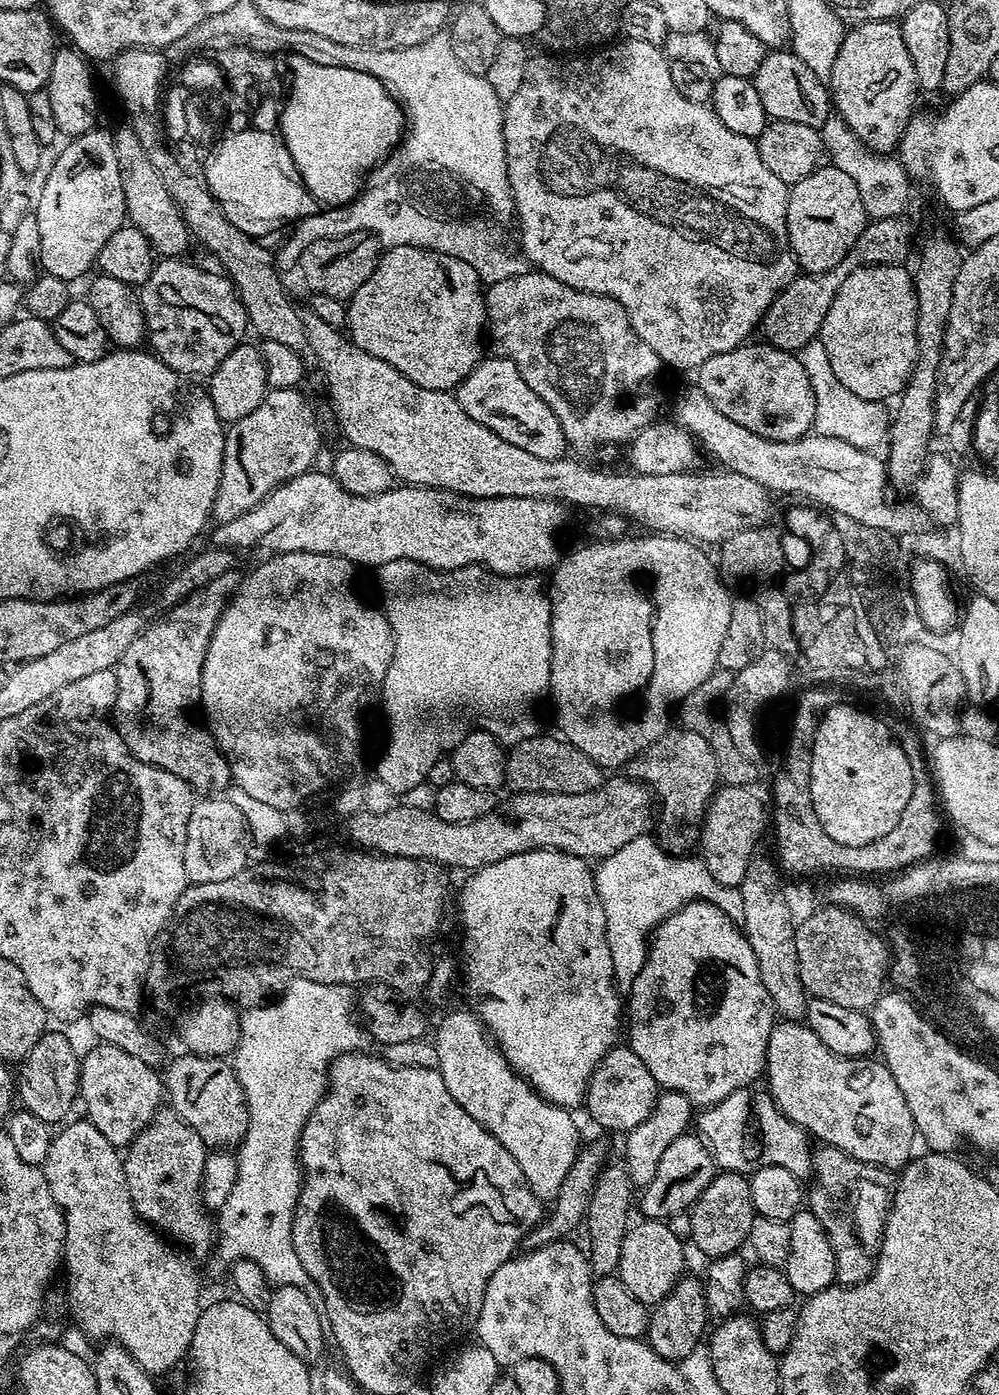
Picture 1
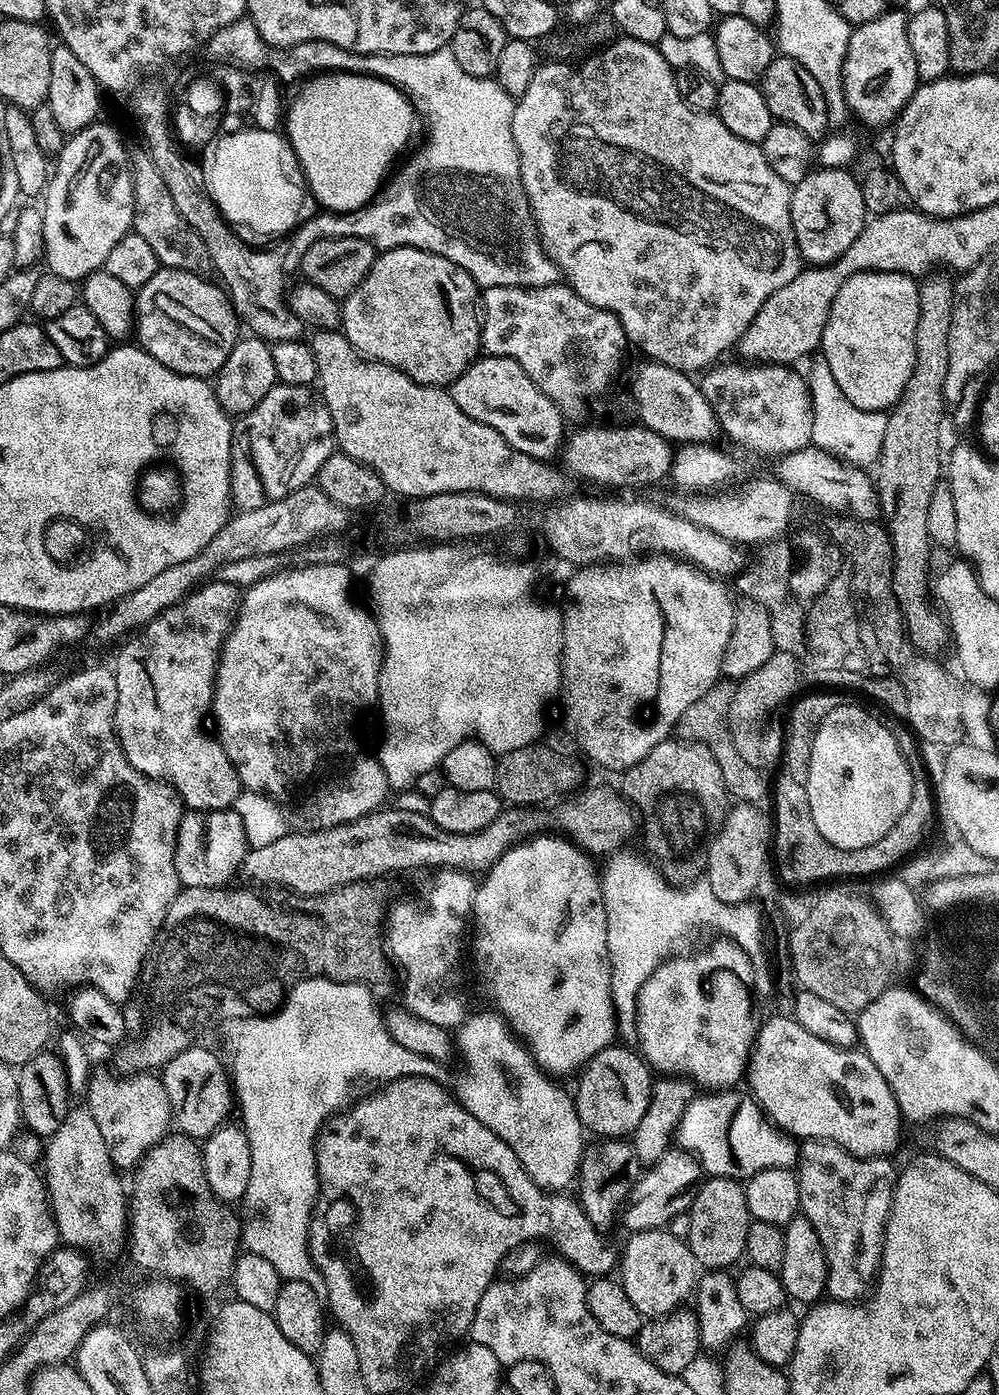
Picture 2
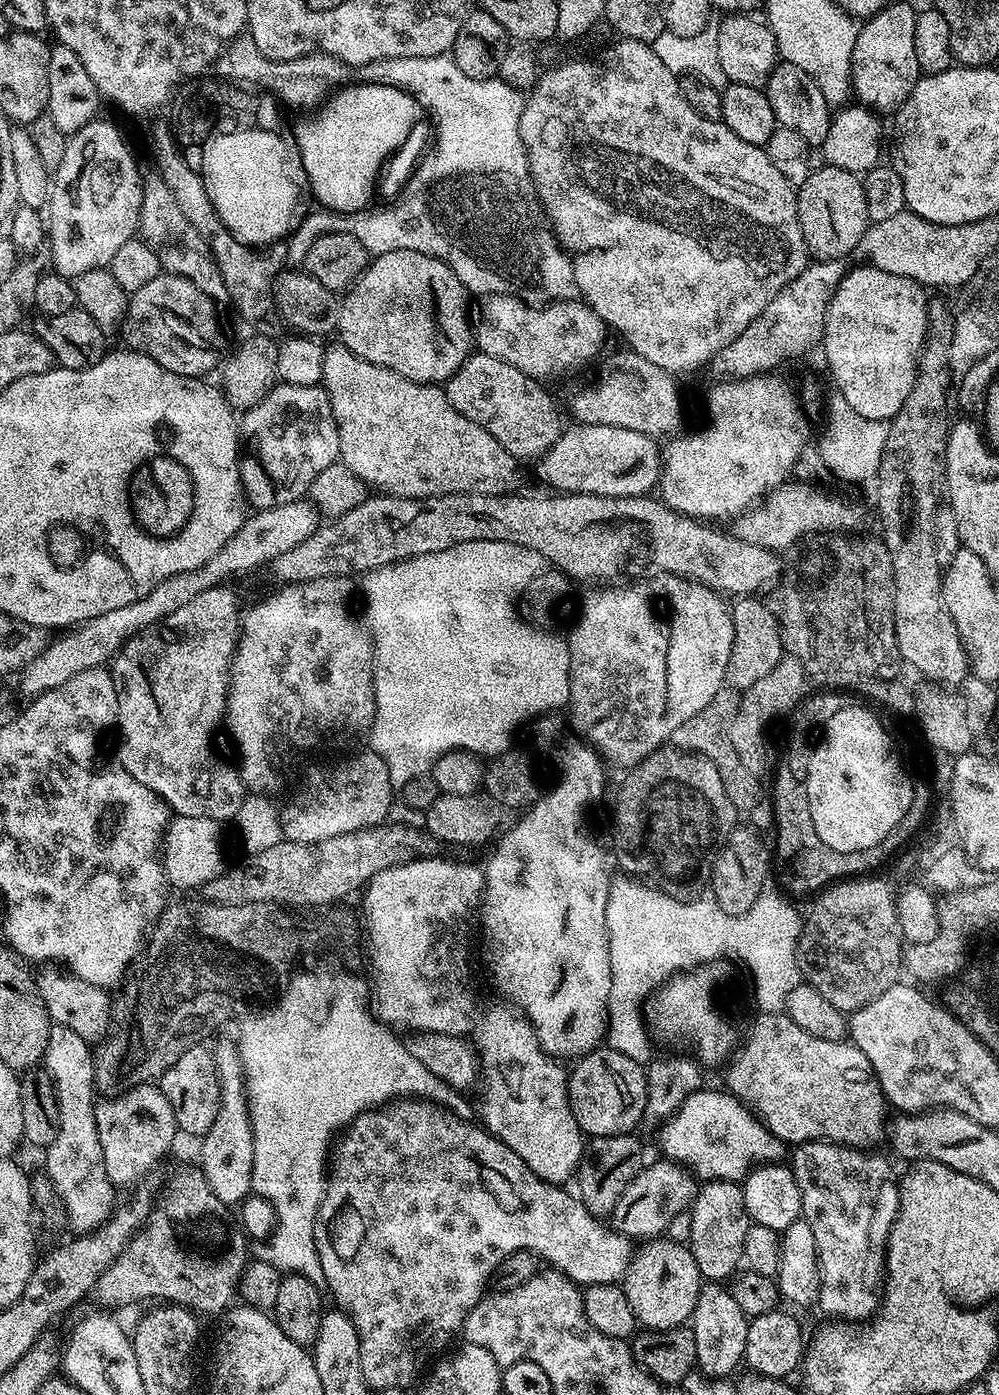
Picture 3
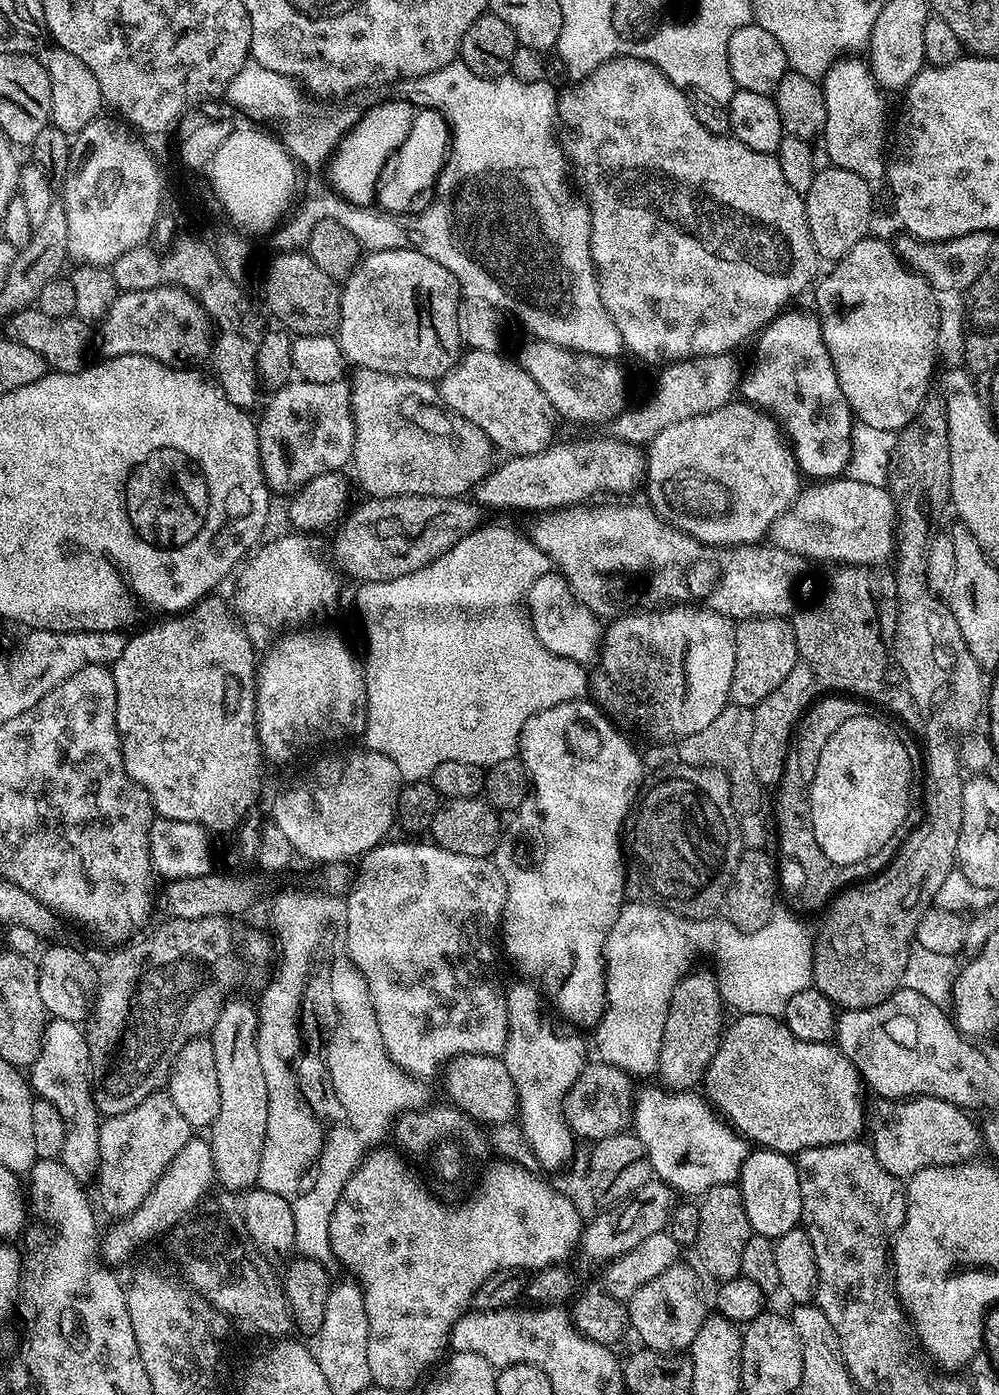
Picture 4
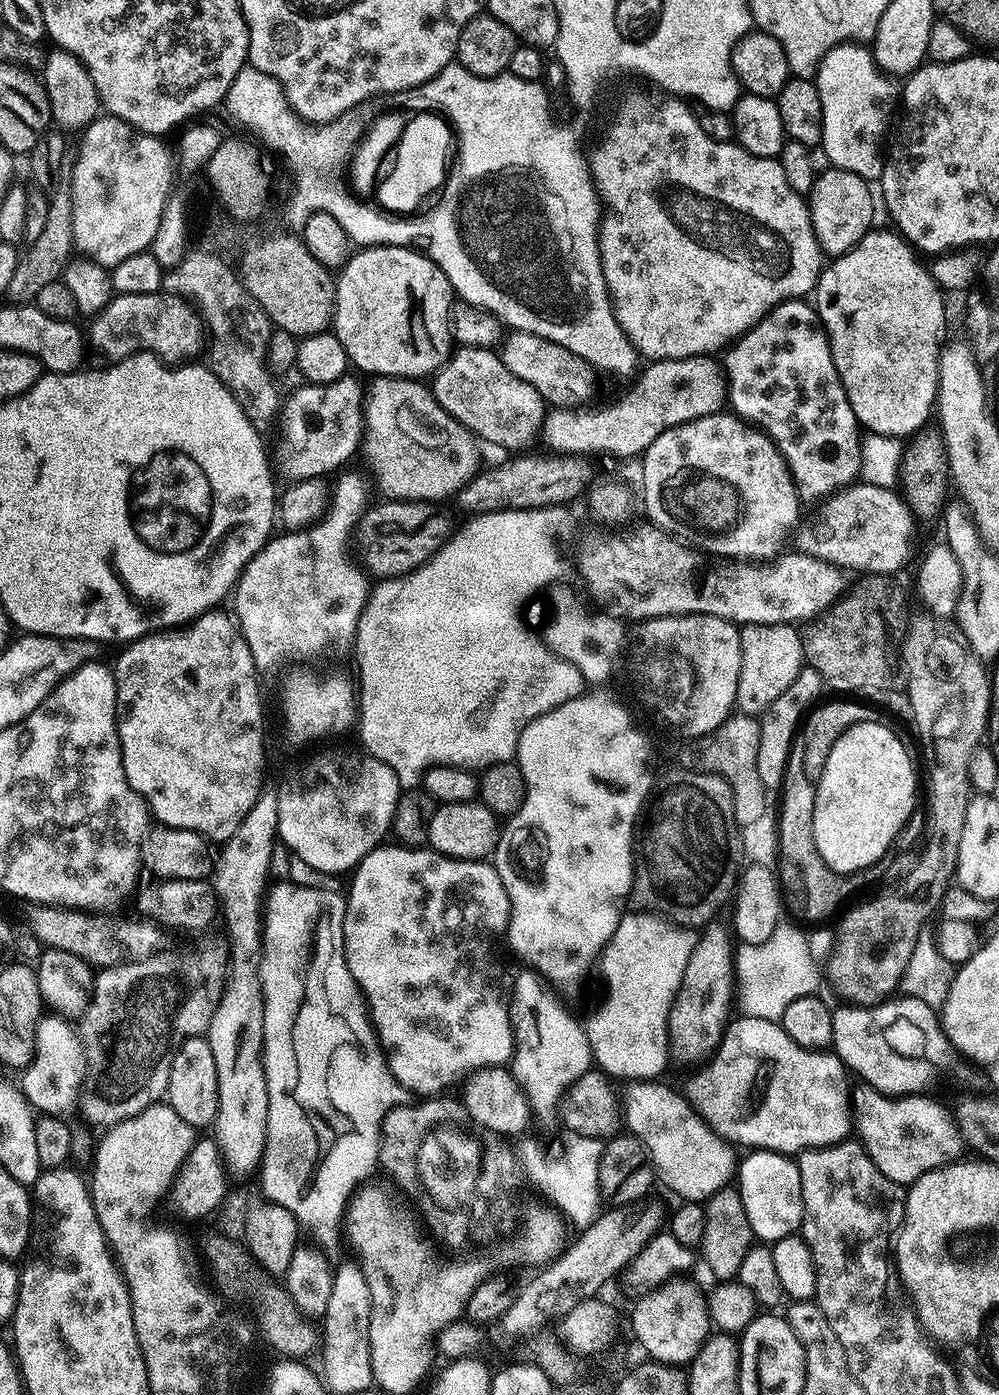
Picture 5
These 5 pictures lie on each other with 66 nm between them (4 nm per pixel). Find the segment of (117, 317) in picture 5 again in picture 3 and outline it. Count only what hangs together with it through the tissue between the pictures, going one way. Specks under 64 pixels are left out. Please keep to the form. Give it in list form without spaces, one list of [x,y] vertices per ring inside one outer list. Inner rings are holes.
[[[162,274],[154,278],[154,282],[142,286],[142,290],[131,293],[122,337],[129,349],[143,352],[158,362],[158,366],[174,374],[204,378],[225,355],[224,328],[220,325],[220,312],[216,308],[219,308],[217,301],[194,286],[194,282],[181,276]]]

